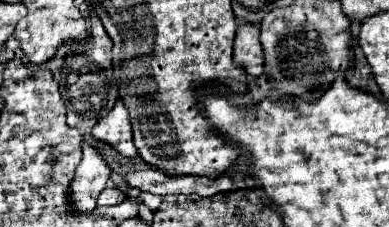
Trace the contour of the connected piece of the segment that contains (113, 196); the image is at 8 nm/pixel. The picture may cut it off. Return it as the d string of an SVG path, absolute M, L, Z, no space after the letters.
M107 187L107 189L101 191L101 195L97 199L97 205L119 205L123 199L125 199L123 191L119 191L117 187L113 187L113 189Z

